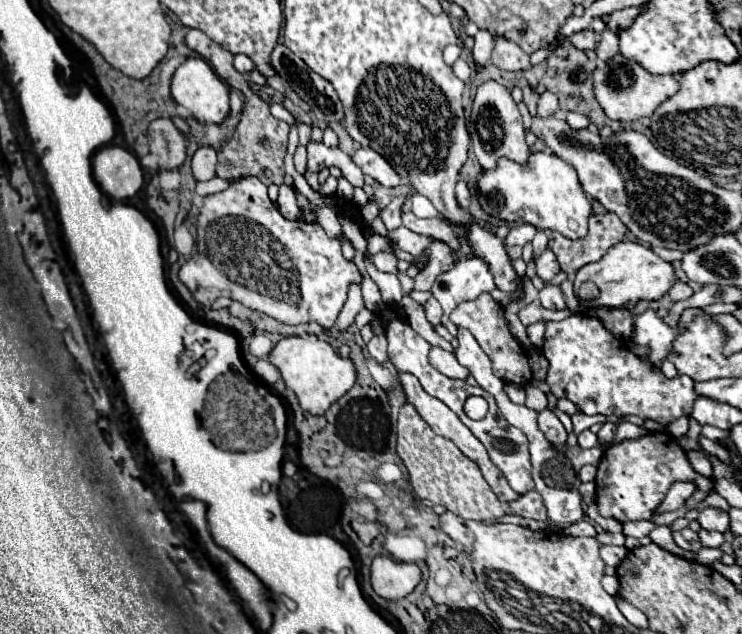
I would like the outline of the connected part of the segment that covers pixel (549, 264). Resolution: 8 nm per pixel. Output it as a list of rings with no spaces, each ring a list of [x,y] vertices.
[[[546,248],[534,262],[536,262],[536,274],[538,274],[544,282],[552,280],[552,278],[560,272],[558,260],[554,258],[554,252],[552,252],[550,248]]]

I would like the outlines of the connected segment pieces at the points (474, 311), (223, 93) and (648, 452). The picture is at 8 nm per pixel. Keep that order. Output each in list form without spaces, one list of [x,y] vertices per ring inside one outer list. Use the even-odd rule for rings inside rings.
[[[482,294],[480,298],[476,298],[472,302],[462,302],[450,314],[450,320],[458,328],[466,328],[466,330],[472,332],[472,336],[476,338],[480,348],[492,360],[494,376],[498,376],[506,384],[518,384],[518,386],[528,386],[532,382],[532,372],[530,372],[530,366],[528,366],[528,356],[526,356],[524,348],[520,346],[520,342],[510,334],[508,324],[504,320],[504,308],[498,302],[494,302],[490,294]]]
[[[188,58],[184,60],[174,76],[172,76],[172,98],[176,100],[176,104],[188,108],[196,120],[202,120],[206,124],[220,124],[224,122],[224,118],[230,112],[230,90],[228,86],[214,74],[214,70],[210,68],[208,62],[204,62],[202,58]]]
[[[650,432],[638,440],[616,444],[604,452],[598,464],[596,490],[598,512],[606,518],[616,518],[622,524],[630,520],[650,520],[654,524],[670,526],[674,520],[682,518],[688,510],[702,502],[714,490],[714,482],[692,470],[686,452],[680,448],[676,438],[672,438],[668,432]],[[674,482],[694,482],[696,492],[686,500],[686,504],[680,510],[658,514],[656,508],[662,504],[666,492]]]

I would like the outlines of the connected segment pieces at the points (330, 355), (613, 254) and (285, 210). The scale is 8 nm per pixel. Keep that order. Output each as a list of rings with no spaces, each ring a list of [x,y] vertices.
[[[314,336],[282,338],[270,352],[270,362],[280,370],[286,386],[298,396],[302,410],[310,414],[324,414],[338,398],[342,398],[356,384],[356,366],[350,358],[342,358],[328,342]]]
[[[618,242],[612,246],[602,260],[586,264],[578,270],[574,280],[574,290],[578,292],[580,286],[592,280],[600,288],[600,296],[594,300],[582,300],[586,308],[630,308],[640,300],[660,300],[664,294],[670,292],[670,286],[678,280],[670,262],[664,262],[660,256],[652,252],[652,248],[638,244],[638,242]]]
[[[280,186],[278,210],[288,220],[300,220],[302,218],[302,212],[300,212],[300,208],[296,204],[296,198],[294,198],[294,190],[290,186]]]

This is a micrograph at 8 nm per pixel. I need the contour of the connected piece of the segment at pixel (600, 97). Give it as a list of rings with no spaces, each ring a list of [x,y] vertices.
[[[620,54],[608,62],[600,62],[598,68],[594,70],[594,94],[610,120],[632,122],[648,118],[662,102],[666,102],[666,98],[674,96],[676,92],[678,92],[676,76],[654,76],[646,72],[638,62],[628,60]]]

